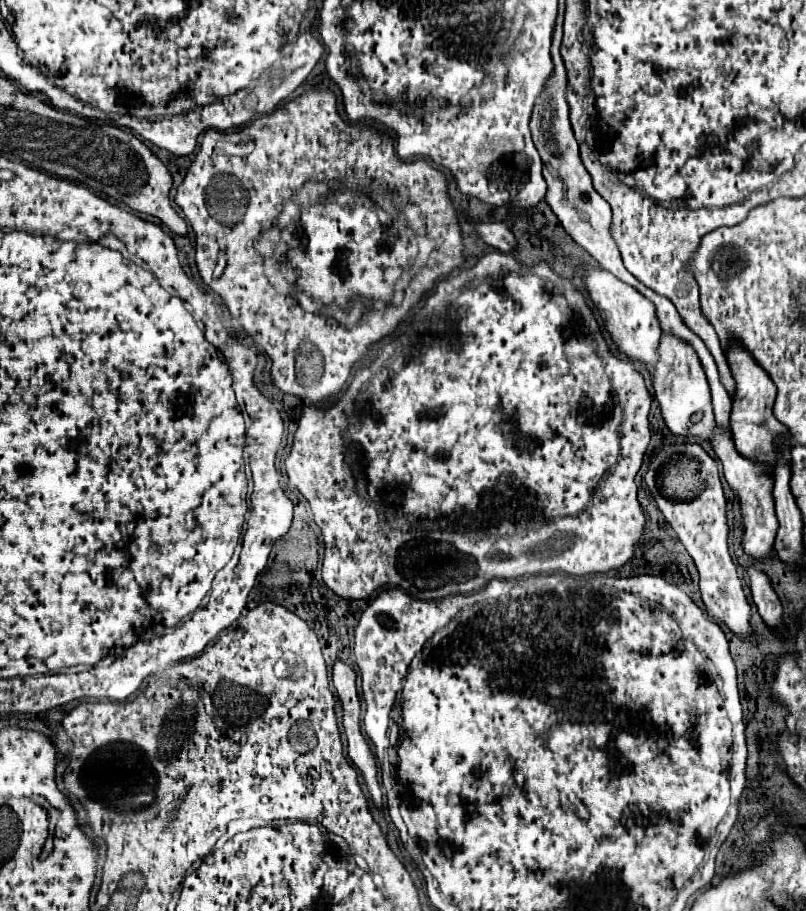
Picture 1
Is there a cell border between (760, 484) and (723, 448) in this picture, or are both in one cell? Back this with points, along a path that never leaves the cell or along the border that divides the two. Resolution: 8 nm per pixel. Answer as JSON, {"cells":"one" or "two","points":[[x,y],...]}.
{"cells":"one","points":[[742,466]]}

